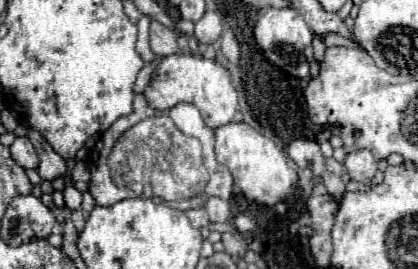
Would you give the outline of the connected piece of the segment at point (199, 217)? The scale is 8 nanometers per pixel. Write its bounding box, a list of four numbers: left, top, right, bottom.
[186,208,210,228]

